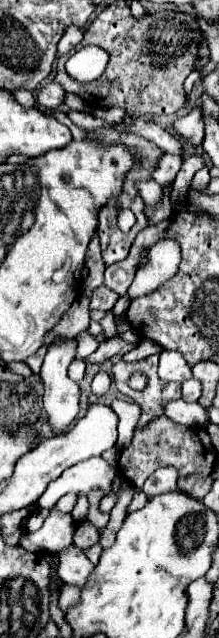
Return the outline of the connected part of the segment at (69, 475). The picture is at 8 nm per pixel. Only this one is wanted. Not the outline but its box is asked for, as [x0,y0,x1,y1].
[37,456,117,510]

